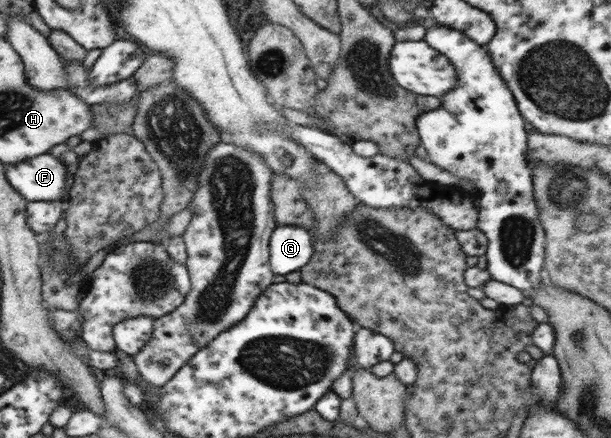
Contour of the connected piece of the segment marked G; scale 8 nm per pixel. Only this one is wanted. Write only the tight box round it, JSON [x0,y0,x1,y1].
[269,225,313,275]

